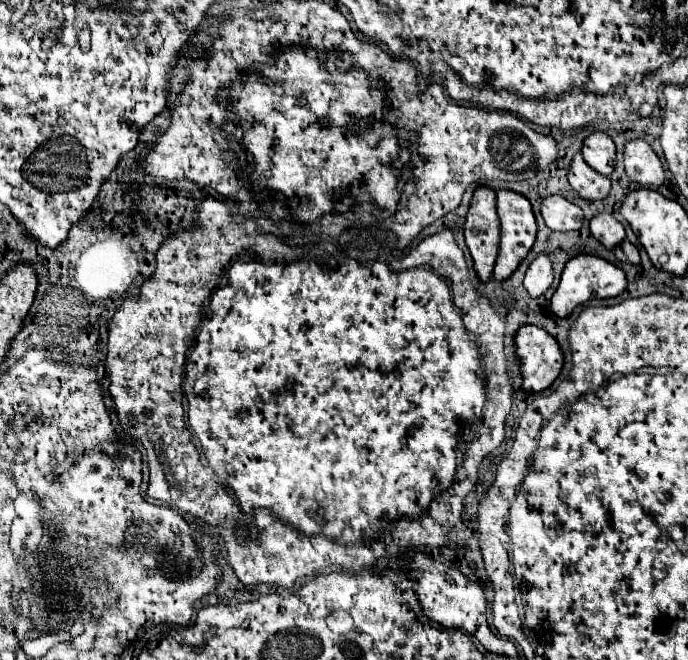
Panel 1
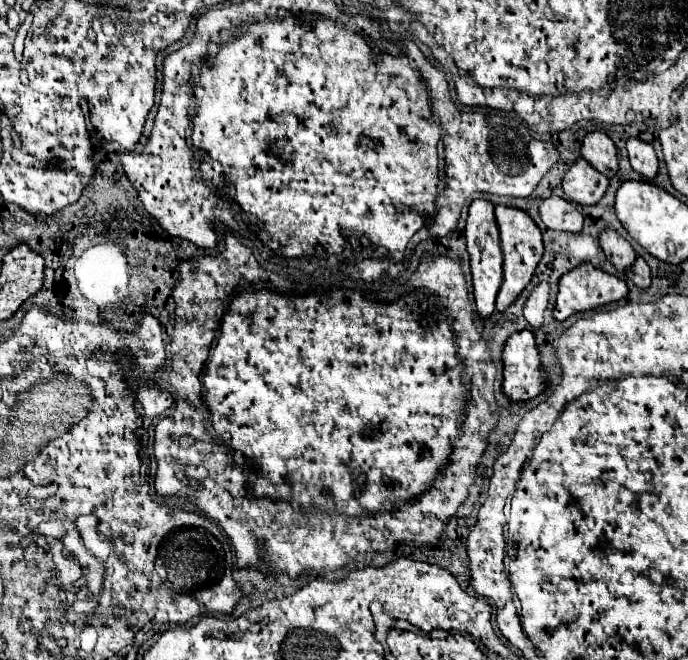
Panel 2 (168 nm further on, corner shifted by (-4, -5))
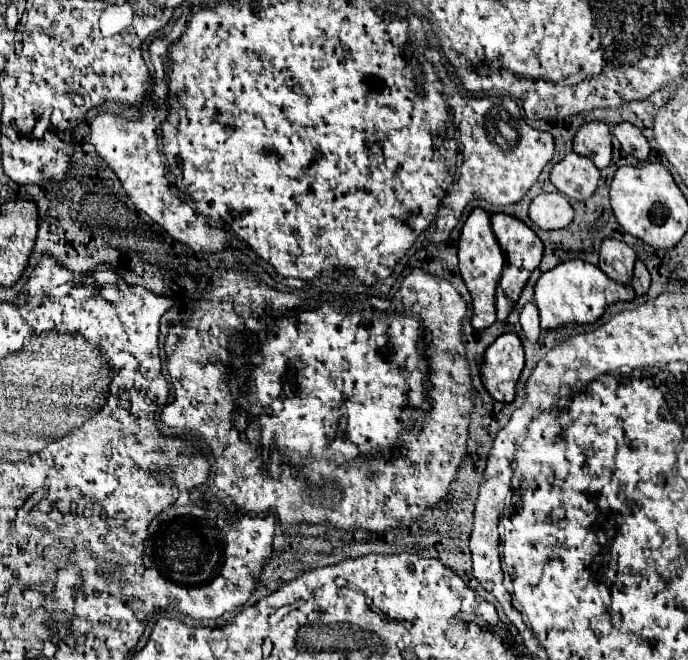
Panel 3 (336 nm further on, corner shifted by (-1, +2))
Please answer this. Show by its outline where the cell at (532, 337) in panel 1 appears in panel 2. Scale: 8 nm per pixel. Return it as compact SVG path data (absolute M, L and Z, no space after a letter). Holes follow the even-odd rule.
M518 331L506 339L502 365L502 391L508 399L530 401L546 389L544 373L540 369L540 353L530 331Z

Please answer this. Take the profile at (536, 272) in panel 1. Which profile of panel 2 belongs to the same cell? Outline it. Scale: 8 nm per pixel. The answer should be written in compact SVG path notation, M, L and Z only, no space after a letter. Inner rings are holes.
M540 283L540 285L536 285L536 289L532 291L532 295L528 297L528 301L524 305L524 317L536 329L542 327L544 311L546 311L546 305L548 305L548 293L550 293L550 285Z

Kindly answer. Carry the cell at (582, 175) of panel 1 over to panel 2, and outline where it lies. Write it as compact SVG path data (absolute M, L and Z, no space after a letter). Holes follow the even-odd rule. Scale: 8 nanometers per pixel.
M578 159L564 175L562 189L566 197L580 205L594 205L608 189L608 179L598 173L586 159Z

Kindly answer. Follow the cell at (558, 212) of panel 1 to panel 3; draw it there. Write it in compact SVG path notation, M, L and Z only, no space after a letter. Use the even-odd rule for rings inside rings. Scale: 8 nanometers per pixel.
M539 194L529 206L529 218L543 230L565 228L573 220L573 208L561 194Z

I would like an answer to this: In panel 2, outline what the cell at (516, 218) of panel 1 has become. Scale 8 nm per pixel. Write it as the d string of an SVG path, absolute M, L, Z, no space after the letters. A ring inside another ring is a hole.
M498 205L496 207L496 223L500 229L500 245L502 245L502 253L504 253L504 281L502 281L502 287L496 297L496 309L504 311L516 301L516 297L530 283L530 279L536 271L536 265L542 259L542 233L536 227L536 223L530 219L528 213L514 209L514 207Z

